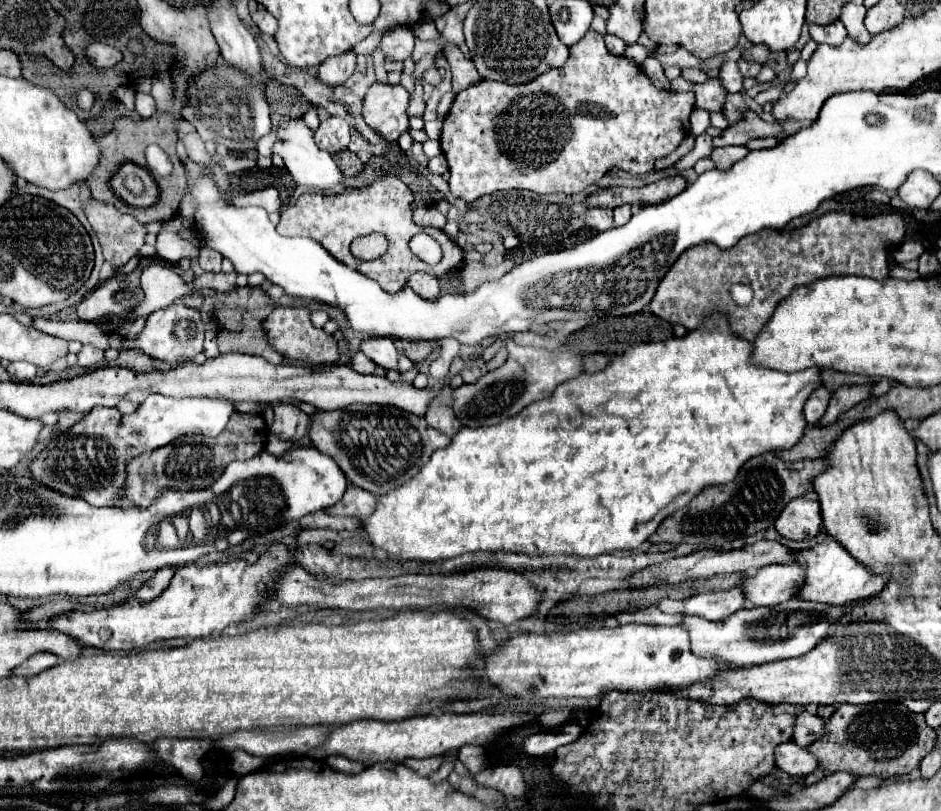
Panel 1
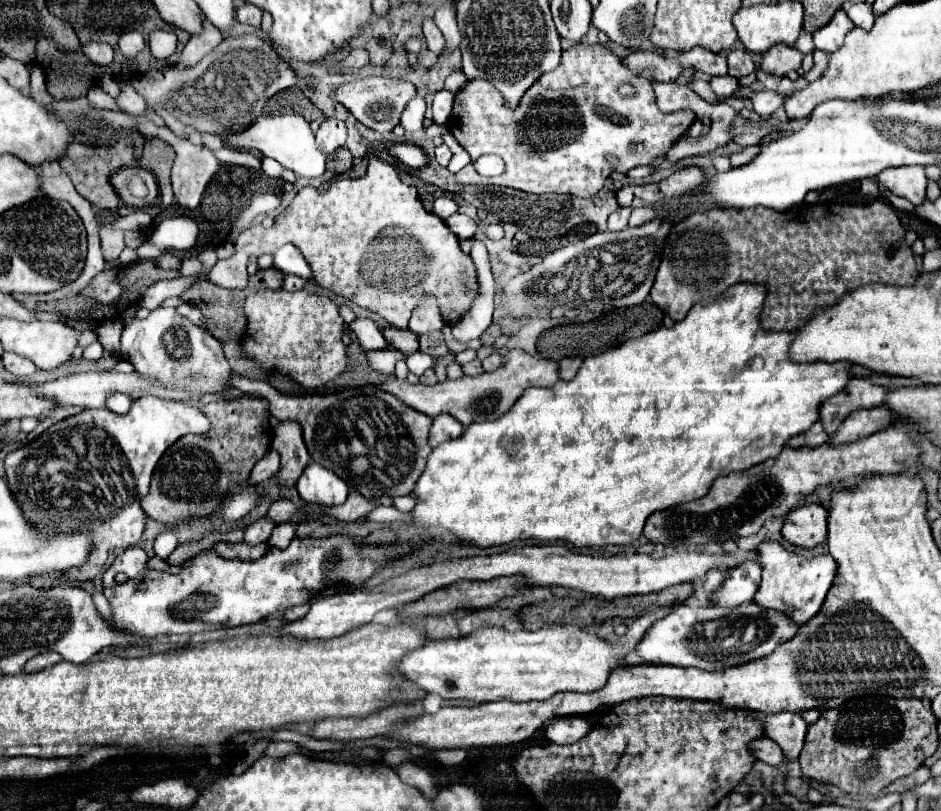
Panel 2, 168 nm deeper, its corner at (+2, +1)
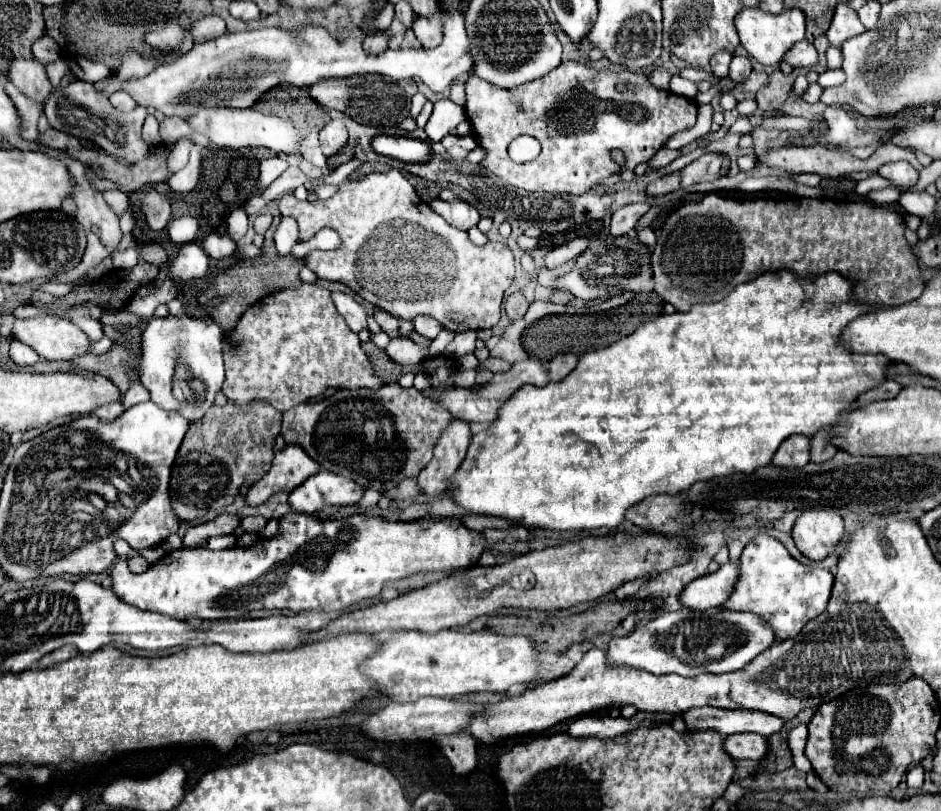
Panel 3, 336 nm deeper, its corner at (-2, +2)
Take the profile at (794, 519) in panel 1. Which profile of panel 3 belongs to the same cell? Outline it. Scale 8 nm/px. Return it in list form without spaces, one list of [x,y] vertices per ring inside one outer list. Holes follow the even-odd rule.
[[[805,510],[793,526],[793,540],[809,560],[833,554],[843,534],[843,518],[833,510]]]

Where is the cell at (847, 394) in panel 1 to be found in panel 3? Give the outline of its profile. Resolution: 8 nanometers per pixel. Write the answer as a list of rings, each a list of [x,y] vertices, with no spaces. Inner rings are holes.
[[[791,436],[787,438],[775,456],[771,458],[777,466],[803,466],[809,462],[809,438],[807,436]]]

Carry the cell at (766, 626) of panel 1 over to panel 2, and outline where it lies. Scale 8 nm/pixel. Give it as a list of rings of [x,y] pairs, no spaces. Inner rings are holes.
[[[681,603],[647,631],[647,635],[635,651],[647,663],[697,667],[703,671],[713,671],[767,657],[769,653],[773,653],[775,647],[793,639],[797,631],[799,625],[789,615],[775,609],[763,609],[757,603],[745,603],[733,609],[719,605],[699,607]]]

